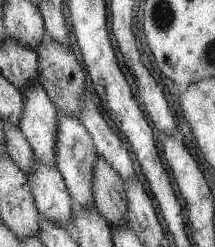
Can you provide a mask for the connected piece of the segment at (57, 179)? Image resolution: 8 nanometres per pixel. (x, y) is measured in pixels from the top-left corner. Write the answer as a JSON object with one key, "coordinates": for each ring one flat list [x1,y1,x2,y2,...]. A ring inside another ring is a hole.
{"coordinates":[[36,160,36,169,27,175,27,179,39,214,70,230,68,223,74,219,74,207,58,168,53,165,46,167,41,161]]}

